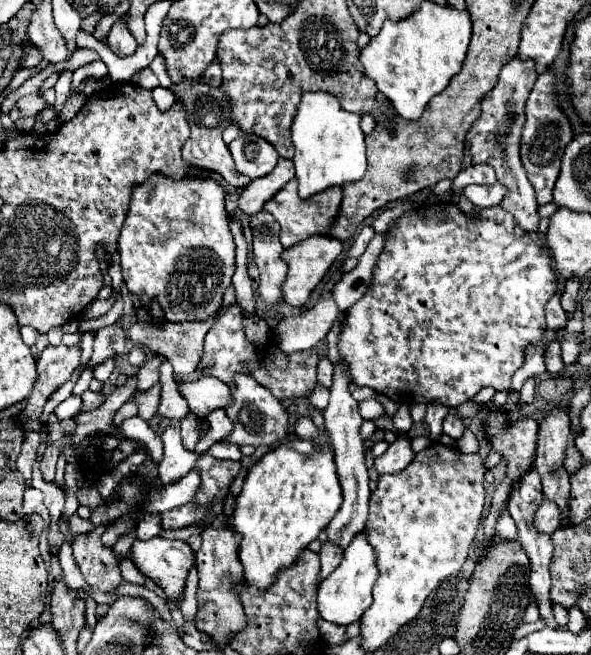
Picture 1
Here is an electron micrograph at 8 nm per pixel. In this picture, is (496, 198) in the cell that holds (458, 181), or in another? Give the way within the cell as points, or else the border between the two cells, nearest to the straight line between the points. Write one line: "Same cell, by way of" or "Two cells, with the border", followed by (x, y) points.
Two cells, with the border (463, 189), (468, 185), (493, 185), (494, 183), (496, 183), (497, 180)

